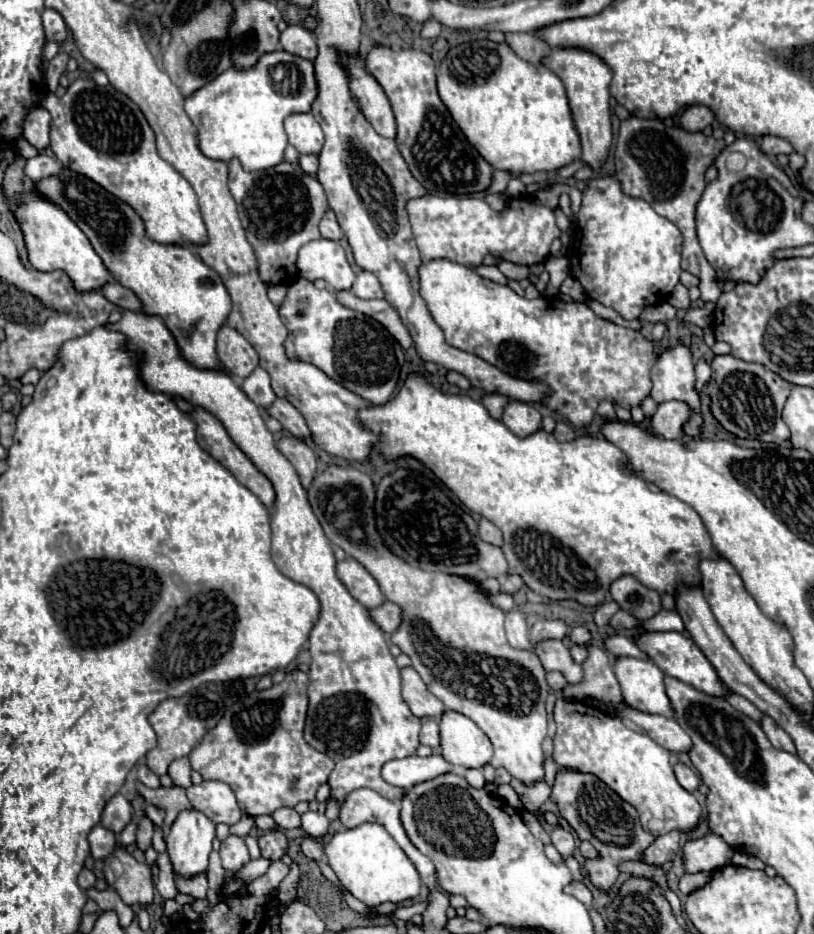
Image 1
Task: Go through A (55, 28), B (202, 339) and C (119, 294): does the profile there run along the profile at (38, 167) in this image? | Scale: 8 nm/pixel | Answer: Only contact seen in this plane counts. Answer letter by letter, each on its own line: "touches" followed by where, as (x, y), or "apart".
A: apart
B: touches (48, 176)
C: apart

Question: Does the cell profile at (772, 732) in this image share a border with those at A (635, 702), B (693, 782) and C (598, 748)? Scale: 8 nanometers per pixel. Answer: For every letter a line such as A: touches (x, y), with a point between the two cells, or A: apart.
A: apart
B: apart
C: apart

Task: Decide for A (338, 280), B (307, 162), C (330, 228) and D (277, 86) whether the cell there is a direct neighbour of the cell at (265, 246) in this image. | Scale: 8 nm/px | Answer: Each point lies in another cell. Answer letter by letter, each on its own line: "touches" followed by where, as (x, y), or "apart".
A: touches (298, 252)
B: touches (306, 172)
C: touches (319, 221)
D: touches (254, 170)

